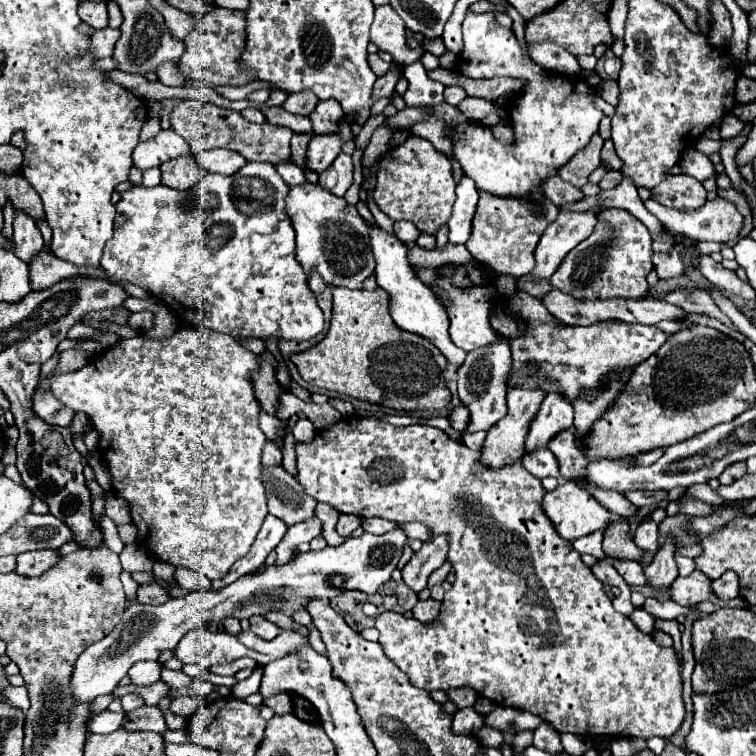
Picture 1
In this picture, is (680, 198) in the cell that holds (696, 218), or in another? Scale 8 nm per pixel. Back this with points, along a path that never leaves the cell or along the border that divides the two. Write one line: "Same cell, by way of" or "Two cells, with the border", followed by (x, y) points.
Two cells, with the border (652, 198), (654, 201), (657, 201), (658, 203), (665, 205), (667, 208), (676, 208), (677, 210), (692, 210), (695, 208), (700, 208), (707, 201)

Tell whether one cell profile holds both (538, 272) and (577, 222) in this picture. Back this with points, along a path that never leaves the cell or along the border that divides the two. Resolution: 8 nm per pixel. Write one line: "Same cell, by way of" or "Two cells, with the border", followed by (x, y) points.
Same cell, by way of (552, 263), (573, 222)

